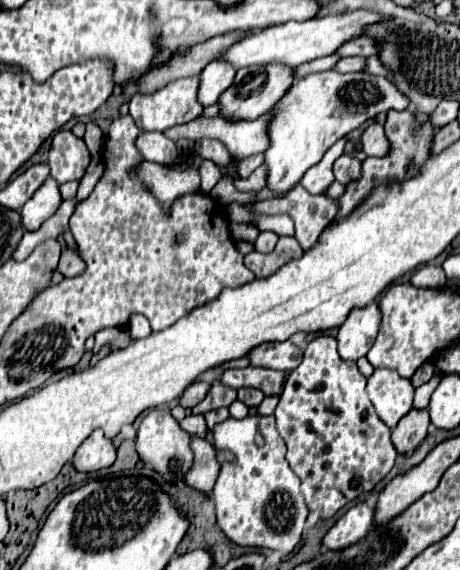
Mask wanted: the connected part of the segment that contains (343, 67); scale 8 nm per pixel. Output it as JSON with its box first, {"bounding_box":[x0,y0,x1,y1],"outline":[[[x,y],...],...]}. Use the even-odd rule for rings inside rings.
{"bounding_box":[335,57,367,73],"outline":[[[343,57],[343,59],[335,65],[335,71],[339,71],[339,73],[365,71],[365,63],[367,63],[365,57]]]}

